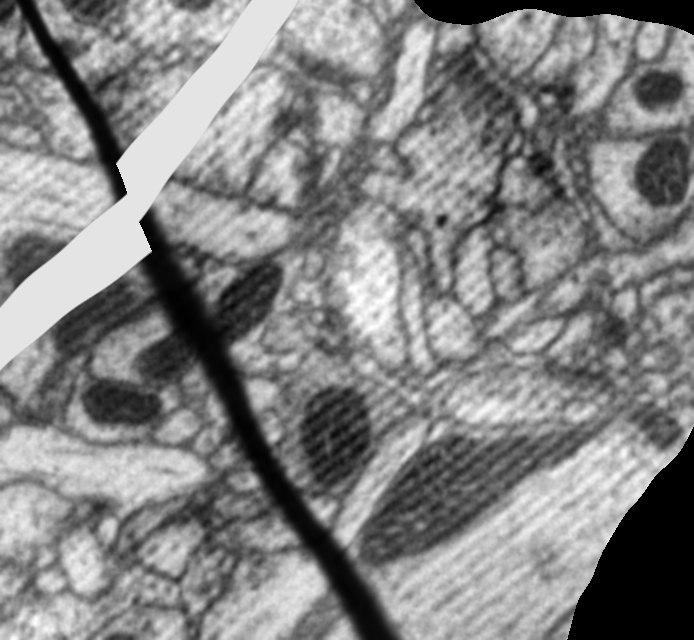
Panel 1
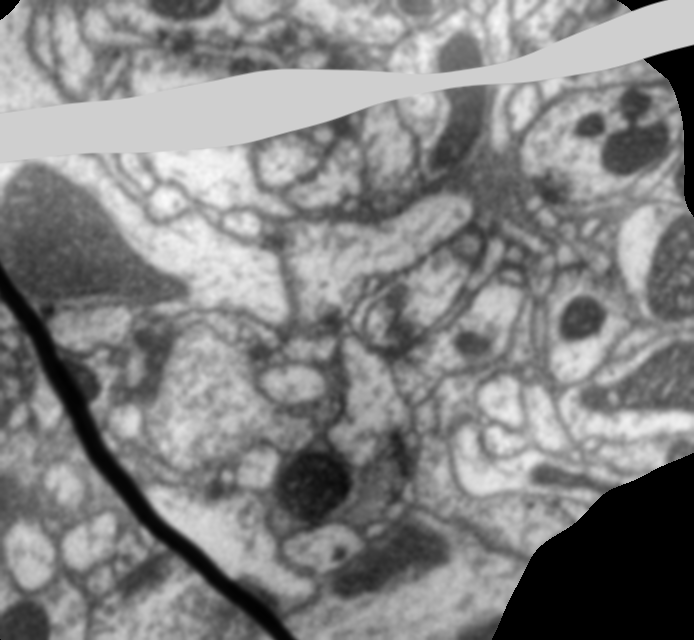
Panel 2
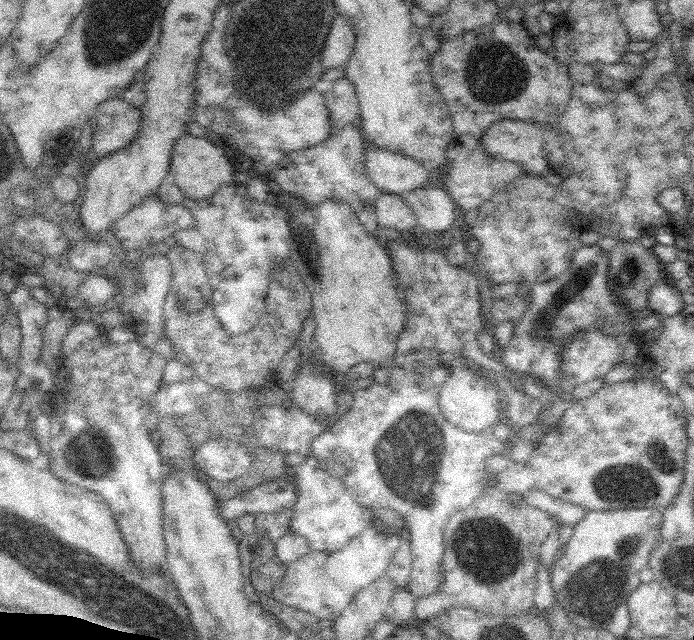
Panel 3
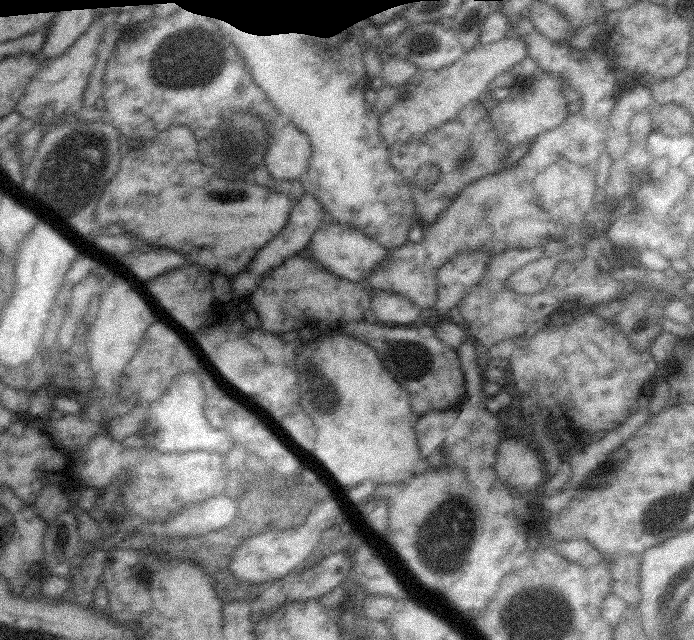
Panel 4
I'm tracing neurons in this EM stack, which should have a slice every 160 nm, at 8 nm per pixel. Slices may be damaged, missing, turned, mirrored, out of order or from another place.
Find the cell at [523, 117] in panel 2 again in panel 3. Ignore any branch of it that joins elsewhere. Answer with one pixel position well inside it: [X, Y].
[590, 356]

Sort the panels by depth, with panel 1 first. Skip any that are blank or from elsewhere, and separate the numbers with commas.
1, 2, 3, 4

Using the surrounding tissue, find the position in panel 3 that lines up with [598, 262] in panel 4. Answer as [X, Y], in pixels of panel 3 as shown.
[587, 225]

